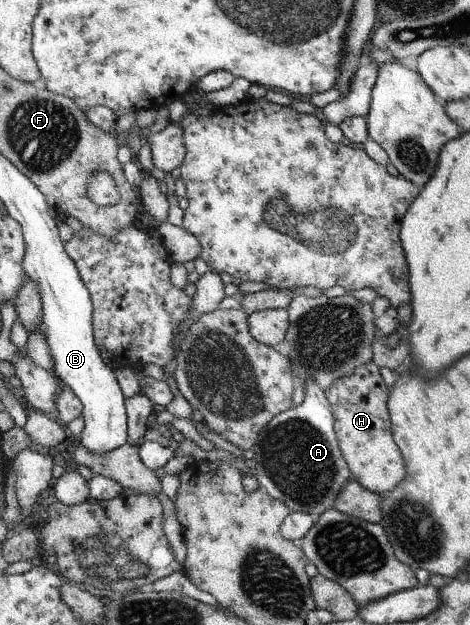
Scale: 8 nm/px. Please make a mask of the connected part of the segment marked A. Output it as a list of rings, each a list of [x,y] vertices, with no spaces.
[[[308,380],[304,403],[274,416],[274,419],[270,420],[269,427],[258,436],[257,444],[252,448],[256,455],[254,458],[256,465],[253,468],[259,487],[274,500],[286,504],[286,508],[291,512],[304,512],[314,519],[320,518],[326,511],[332,509],[341,492],[353,478],[353,472],[342,453],[335,424],[336,418],[329,398],[314,380]]]

